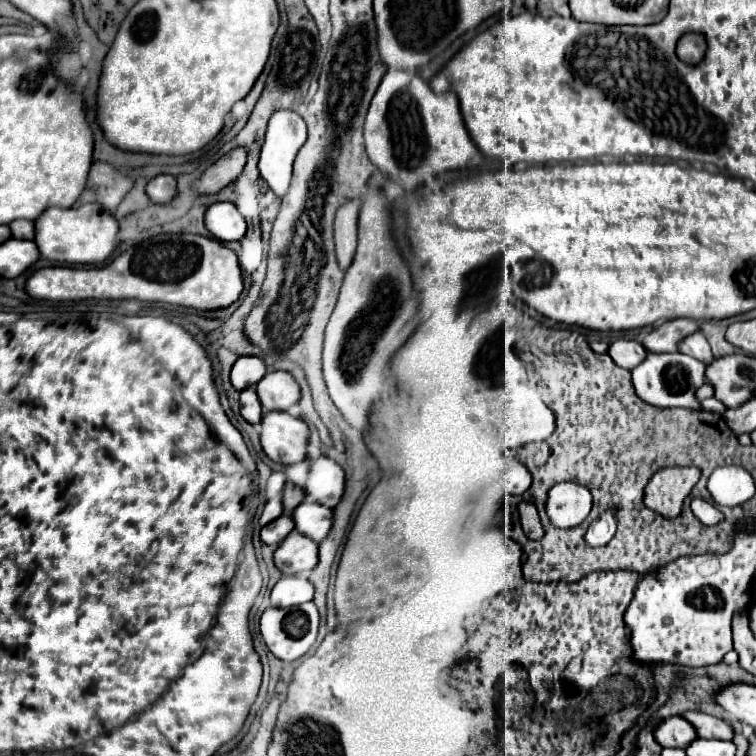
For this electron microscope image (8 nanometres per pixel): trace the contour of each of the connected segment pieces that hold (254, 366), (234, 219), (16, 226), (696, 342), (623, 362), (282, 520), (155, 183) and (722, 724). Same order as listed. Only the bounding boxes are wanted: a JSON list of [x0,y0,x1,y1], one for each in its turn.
[[231,356,265,390],[205,202,247,242],[9,220,35,240],[681,332,715,366],[609,340,647,370],[261,516,295,546],[147,174,177,206],[683,712,735,740]]

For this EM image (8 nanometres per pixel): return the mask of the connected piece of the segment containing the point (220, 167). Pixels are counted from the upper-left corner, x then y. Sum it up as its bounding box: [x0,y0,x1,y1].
[193,146,247,194]

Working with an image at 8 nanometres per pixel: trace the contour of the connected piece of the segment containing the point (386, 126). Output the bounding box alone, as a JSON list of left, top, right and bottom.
[365,70,481,184]

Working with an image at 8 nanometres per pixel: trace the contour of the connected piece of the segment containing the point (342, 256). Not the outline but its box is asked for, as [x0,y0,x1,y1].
[335,198,361,270]

